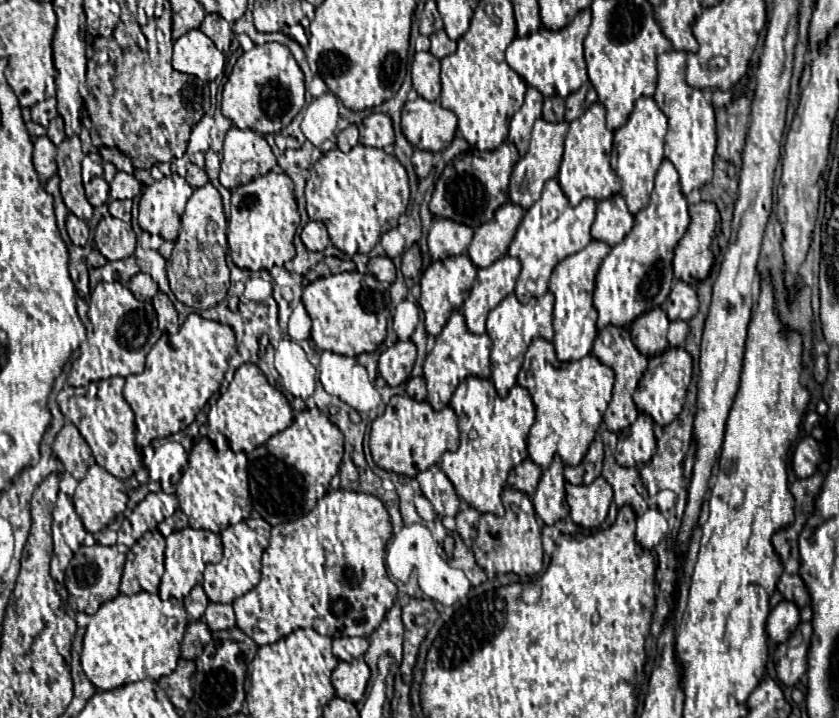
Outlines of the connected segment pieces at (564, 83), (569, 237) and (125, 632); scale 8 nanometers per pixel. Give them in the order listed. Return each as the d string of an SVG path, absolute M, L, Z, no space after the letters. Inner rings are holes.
M586 9L578 13L576 19L560 31L540 29L538 33L528 37L516 37L506 49L506 61L530 87L540 91L544 97L550 95L568 97L570 93L580 89L582 83L588 81L582 53L582 41L588 33L588 27L590 27L590 11Z
M550 179L544 185L542 197L524 213L524 219L508 251L508 255L518 257L522 265L520 277L516 281L516 291L514 291L520 303L528 303L534 297L542 297L548 291L548 279L552 269L564 257L582 251L592 241L590 227L594 223L594 211L596 211L594 199L584 199L578 207L568 205L568 199L564 197L556 179Z
M146 591L118 595L100 605L100 609L90 617L80 657L82 669L98 689L116 689L144 679L158 681L176 669L186 623L184 605L177 599L162 601L158 595Z

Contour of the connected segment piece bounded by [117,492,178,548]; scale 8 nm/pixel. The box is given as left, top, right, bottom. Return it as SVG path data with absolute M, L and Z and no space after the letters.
M150 492L124 520L117 532L117 544L132 547L146 531L156 529L159 522L157 520L162 522L174 514L177 508L178 501L175 495Z

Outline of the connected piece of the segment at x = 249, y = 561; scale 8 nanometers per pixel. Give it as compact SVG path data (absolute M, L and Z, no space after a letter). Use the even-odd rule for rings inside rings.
M248 518L230 525L220 533L224 545L224 557L218 565L206 565L204 569L204 591L210 601L232 603L234 599L248 593L260 581L260 559L269 545L271 526L264 519Z

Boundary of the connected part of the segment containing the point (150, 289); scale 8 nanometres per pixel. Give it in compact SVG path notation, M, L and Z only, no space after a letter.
M136 273L128 282L128 288L139 301L150 301L158 293L158 285L146 273Z

